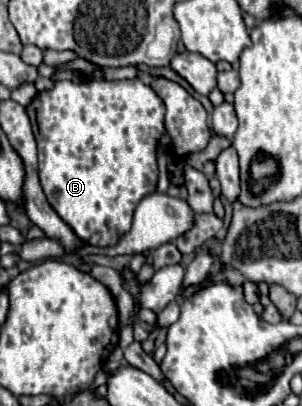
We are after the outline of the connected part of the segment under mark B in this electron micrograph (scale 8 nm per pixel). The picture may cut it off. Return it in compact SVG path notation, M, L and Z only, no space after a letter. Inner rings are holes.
M60 80L52 90L40 92L26 110L38 142L38 172L48 202L86 244L98 248L116 246L132 226L136 204L156 190L156 144L164 134L164 102L138 80L92 80L90 84Z

